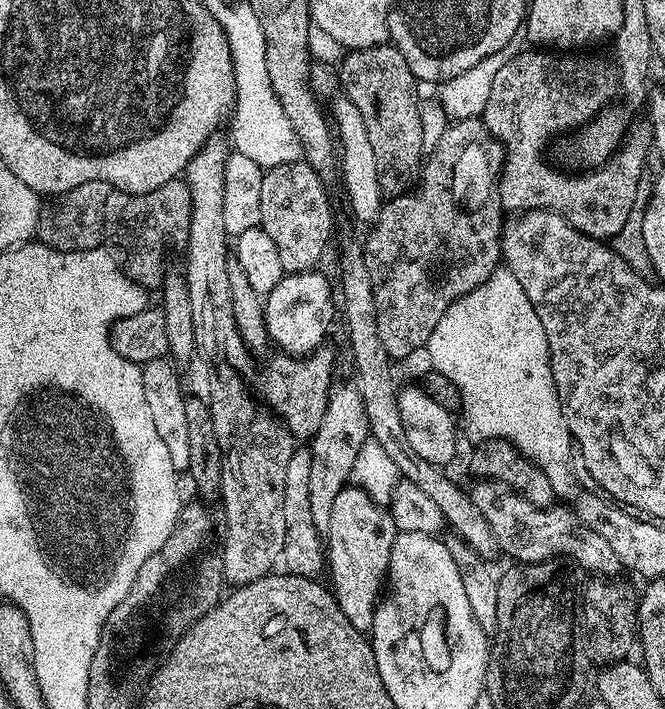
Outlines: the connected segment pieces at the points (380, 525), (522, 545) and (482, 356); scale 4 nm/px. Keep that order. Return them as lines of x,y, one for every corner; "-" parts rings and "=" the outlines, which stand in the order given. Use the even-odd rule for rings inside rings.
344,487
334,498
333,510
330,513
330,524
326,533
326,568
332,571
331,591
336,597
338,606
346,618
350,618
350,626
359,632
368,634
372,631
372,619
376,606
382,596
386,584
388,567
390,566
390,550
396,537
396,523
392,520
391,511
385,510
373,502
371,497
360,487
=
484,478
470,488
470,495
474,506
478,506
486,522
490,522
490,530
494,530
494,538
505,557
513,556
511,559
521,564
567,558
585,573
596,572
592,574
599,574
604,578
616,578
612,576
622,572
620,559
618,554
614,554
610,542
606,542
602,534
590,530
590,526
581,522
571,507
531,504
515,491
503,492
499,487
503,488
499,483
=
468,292
462,298
455,300
446,310
446,314
442,314
442,322
438,322
438,326
434,326
434,334
430,334
426,345
426,353
428,352
428,360
431,371
438,374
446,374
446,378
450,378
450,382
454,382
454,386
460,395
460,406
458,416
464,419
464,430
462,432
472,439
472,442
481,440
508,440
517,448
522,455
530,462
534,462
534,466
538,466
542,470
542,474
546,474
546,478
550,478
550,486
555,490
557,497
571,497
577,491
576,488
576,472
572,469
572,456
574,460
574,441
570,430
566,426
566,418
562,414
562,406
560,399
556,393
554,386
554,374
552,373
552,363
550,362
550,354
548,353
548,343
546,342
546,330
542,326
542,322
538,318
538,314
534,310
534,306
530,302
530,298
526,296
471,296

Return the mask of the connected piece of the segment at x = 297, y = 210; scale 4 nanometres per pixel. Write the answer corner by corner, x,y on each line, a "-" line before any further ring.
303,159
279,164
267,169
262,178
262,214
260,227
270,234
274,244
278,246
278,254
282,257
285,273
310,272
324,256
324,247
332,236
332,204
328,201
328,192
324,189
321,173

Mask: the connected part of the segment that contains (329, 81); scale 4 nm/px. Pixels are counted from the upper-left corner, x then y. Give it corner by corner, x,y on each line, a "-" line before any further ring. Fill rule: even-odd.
313,63
310,68
310,79
312,81
312,91
317,97
332,96
336,92
336,97
332,100
332,112
330,108
330,120
334,125
334,136
338,141
338,172
344,175
344,192
348,195
348,208
352,211
352,216
356,220
361,220
364,226
371,225
380,213
380,206
386,199
386,193
380,186
380,171
378,170
378,158
374,158
374,149
370,147
370,137
366,135
366,122
362,122
362,114
358,114
358,106
350,102
338,92
338,76
324,64

